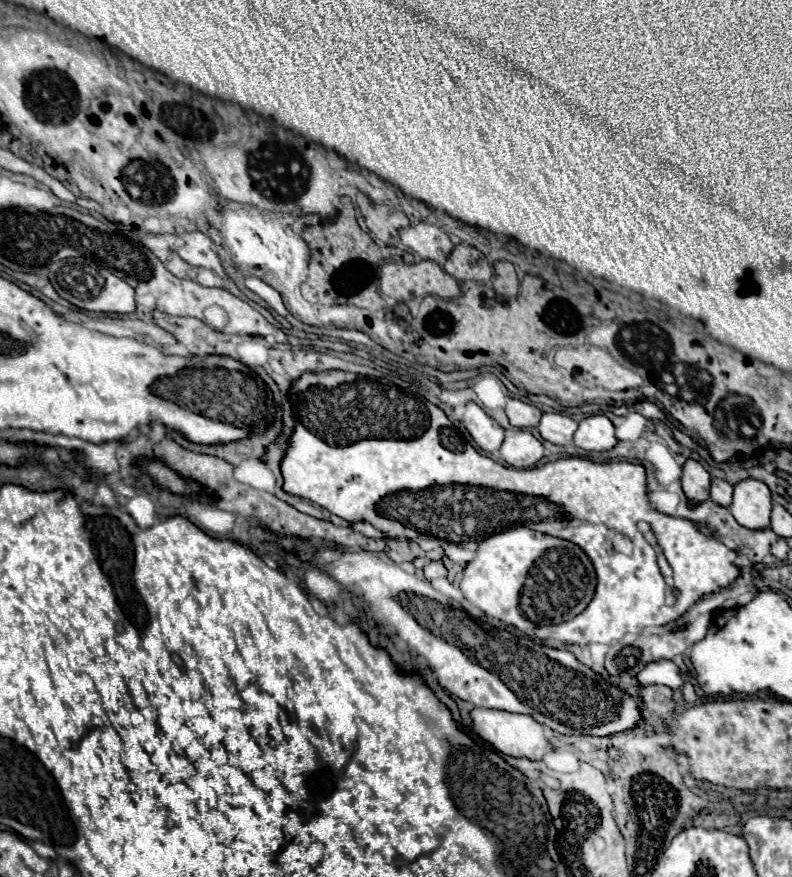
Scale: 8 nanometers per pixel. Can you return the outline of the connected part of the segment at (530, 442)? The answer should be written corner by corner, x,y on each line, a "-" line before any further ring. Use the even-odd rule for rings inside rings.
514,431
506,435
500,447
502,459
516,469
530,469
544,457
544,445
526,431

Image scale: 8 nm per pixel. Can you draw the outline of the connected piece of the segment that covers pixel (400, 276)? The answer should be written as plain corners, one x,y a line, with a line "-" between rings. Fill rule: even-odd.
434,261
418,263
384,263
380,269
380,291
396,301
434,295
454,299
460,295
460,285

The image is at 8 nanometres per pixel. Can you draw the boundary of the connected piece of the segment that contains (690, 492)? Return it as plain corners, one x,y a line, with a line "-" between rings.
688,459
684,463
684,475
682,475
682,489
688,499
688,505
694,509
700,503
704,503
710,497
710,473
694,459

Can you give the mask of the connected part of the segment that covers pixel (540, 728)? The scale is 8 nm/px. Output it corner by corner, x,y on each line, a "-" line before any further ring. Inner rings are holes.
474,707
470,711
470,721
472,721
472,731
478,737
482,737
486,743
490,743
502,755
528,759
528,761
542,761
546,753
556,751
556,747
552,745
552,741
544,733
544,725
540,725
530,715
510,713
510,711
500,711
500,709

